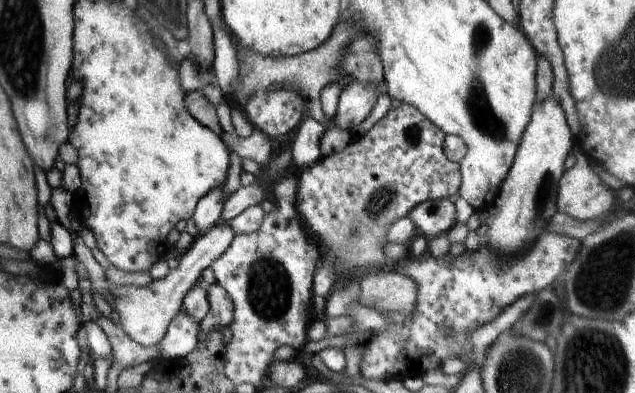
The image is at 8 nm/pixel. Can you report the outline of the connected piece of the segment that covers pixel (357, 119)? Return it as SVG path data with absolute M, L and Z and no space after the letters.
M353 80L342 87L336 114L330 125L339 126L342 130L353 130L368 118L377 98L385 92L385 82L380 85L365 85Z

